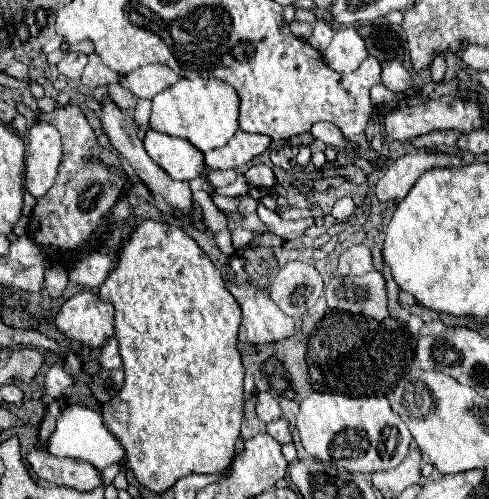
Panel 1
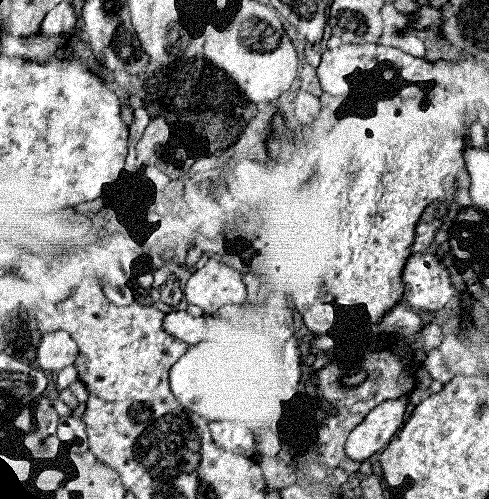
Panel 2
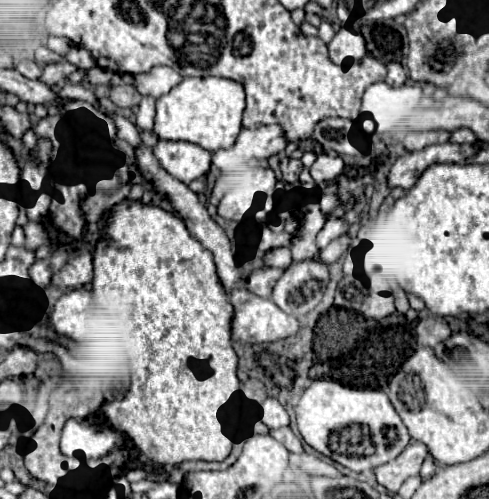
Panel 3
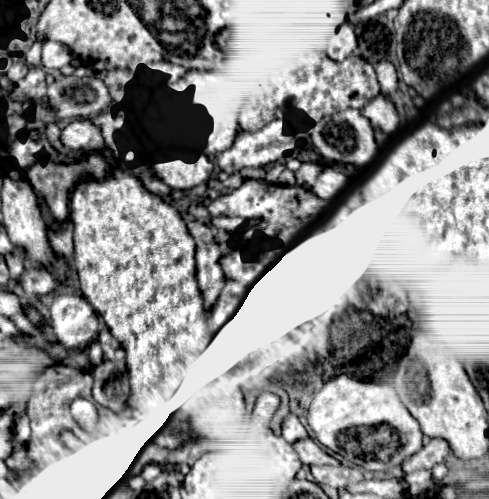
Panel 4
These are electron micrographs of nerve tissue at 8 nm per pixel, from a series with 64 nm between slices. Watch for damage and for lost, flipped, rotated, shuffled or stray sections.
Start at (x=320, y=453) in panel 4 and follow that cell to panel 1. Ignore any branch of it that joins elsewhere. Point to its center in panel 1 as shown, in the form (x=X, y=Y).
(x=279, y=430)

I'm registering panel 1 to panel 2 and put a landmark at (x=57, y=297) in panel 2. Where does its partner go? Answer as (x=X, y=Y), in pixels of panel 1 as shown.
(x=373, y=91)

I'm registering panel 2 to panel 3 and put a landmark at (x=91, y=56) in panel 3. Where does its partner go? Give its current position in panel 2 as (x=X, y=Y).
(x=269, y=492)

